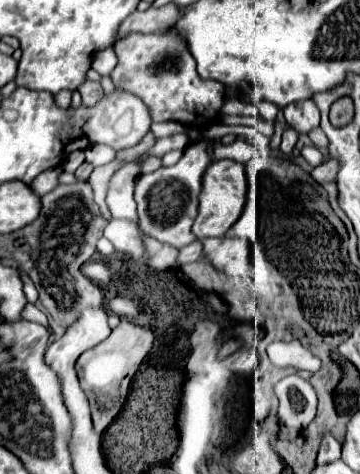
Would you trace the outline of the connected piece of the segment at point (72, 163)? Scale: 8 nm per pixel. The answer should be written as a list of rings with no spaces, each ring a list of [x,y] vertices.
[[[75,151],[75,153],[71,153],[71,157],[67,157],[67,161],[63,163],[63,169],[69,171],[69,173],[75,173],[75,169],[77,169],[83,161],[85,161],[83,151]]]

